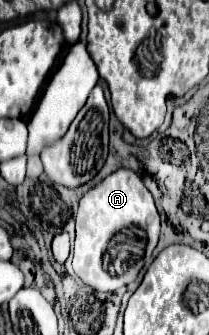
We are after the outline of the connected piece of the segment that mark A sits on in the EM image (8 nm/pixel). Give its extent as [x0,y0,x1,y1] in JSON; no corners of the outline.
[73,170,161,292]

